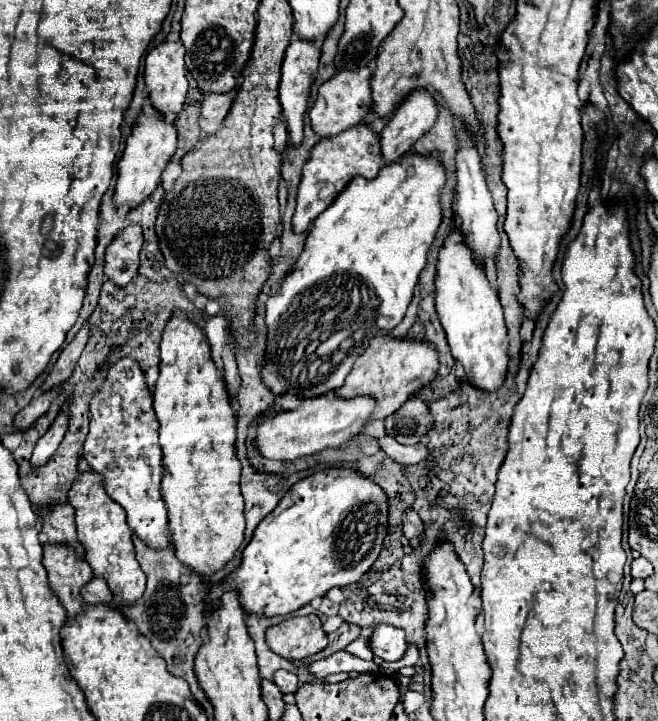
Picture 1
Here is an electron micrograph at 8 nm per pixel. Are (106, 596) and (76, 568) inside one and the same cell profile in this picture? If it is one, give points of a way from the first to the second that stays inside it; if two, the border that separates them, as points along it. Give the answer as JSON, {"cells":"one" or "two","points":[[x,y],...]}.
{"cells":"two","points":[[85,603],[84,599],[81,599],[80,592],[81,589],[86,584],[88,584],[88,582],[94,576]]}

